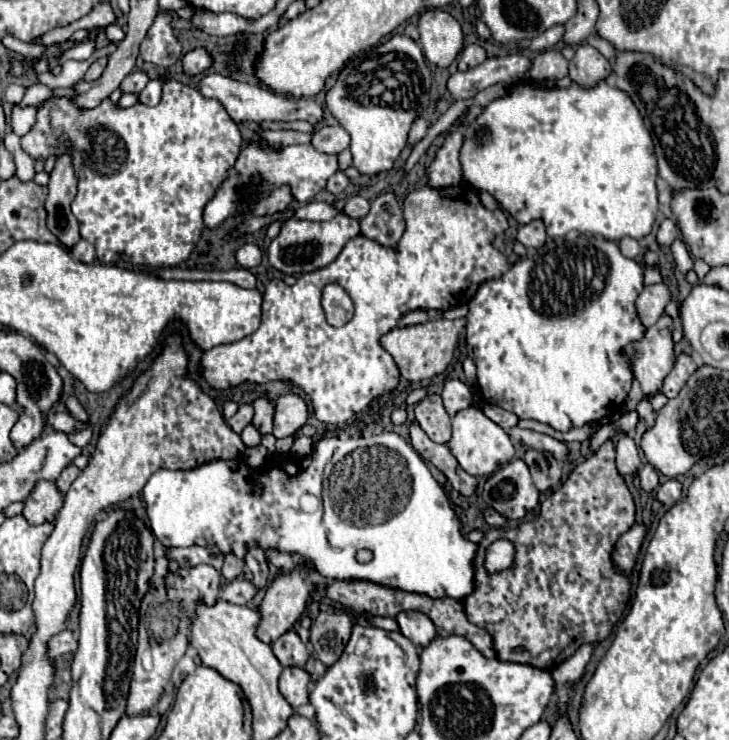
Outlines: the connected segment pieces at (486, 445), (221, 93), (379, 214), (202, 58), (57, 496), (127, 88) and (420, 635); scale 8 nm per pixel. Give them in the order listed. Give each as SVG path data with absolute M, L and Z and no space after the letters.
M478 406L460 410L452 418L452 438L448 442L448 448L452 450L452 454L456 456L460 466L472 476L488 476L498 466L502 466L514 458L514 446L512 446L510 436L498 424L494 424L490 418L486 418Z
M208 74L200 80L198 90L204 98L214 98L224 104L230 118L234 122L294 122L294 120L308 120L310 124L316 124L322 120L322 108L312 98L292 98L292 96L280 96L272 90L238 82L234 78L222 76L222 74Z
M384 192L372 200L370 212L360 220L360 230L366 238L384 246L396 246L404 234L404 218L394 192Z
M196 48L184 56L184 72L192 74L192 76L204 72L206 68L210 68L210 64L212 64L212 60L202 48Z
M40 480L24 504L26 506L22 514L30 524L54 522L58 510L62 508L62 494L54 482Z
M132 72L124 78L124 82L120 84L122 92L142 92L144 86L148 84L148 74L146 72Z
M404 612L396 616L396 622L400 624L400 632L414 644L414 646L428 646L436 636L438 630L432 624L432 620L420 612Z

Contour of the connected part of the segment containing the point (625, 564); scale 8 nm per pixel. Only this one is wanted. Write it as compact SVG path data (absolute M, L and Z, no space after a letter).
M634 524L628 532L624 532L614 550L612 550L612 562L614 562L614 568L622 574L630 574L632 568L634 568L634 562L636 562L636 556L638 556L638 550L642 546L642 540L644 540L644 526L642 524Z

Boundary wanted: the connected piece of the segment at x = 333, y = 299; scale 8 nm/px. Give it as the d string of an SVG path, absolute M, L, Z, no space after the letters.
M328 284L324 288L322 308L324 308L326 320L332 326L344 326L352 318L352 314L354 314L352 300L344 292L344 288L342 286L336 286L336 284Z

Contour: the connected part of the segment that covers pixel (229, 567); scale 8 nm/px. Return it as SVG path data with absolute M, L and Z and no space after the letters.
M226 554L226 556L224 556L224 566L222 566L220 574L222 574L228 582L234 580L234 578L238 578L243 570L244 562L242 562L238 556L234 556L234 554Z

